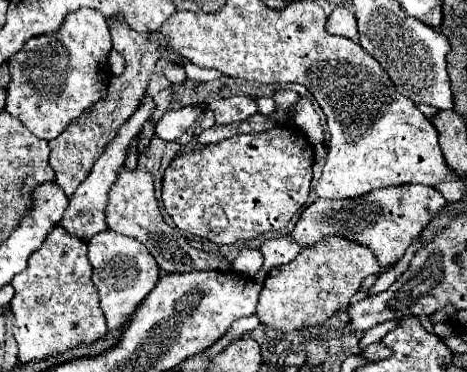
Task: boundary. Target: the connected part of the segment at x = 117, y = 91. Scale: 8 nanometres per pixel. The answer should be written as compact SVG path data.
M107 19L109 23L109 33L113 39L113 49L123 55L125 59L125 71L119 77L113 77L109 83L109 95L101 101L97 101L93 107L85 109L69 127L57 137L49 141L49 165L55 171L55 183L65 191L67 197L75 193L79 183L85 181L89 175L93 163L103 155L105 147L117 137L121 125L137 111L141 99L147 95L147 85L149 77L153 73L153 67L159 59L171 59L173 53L161 49L157 43L151 43L145 33L133 31L125 19Z

